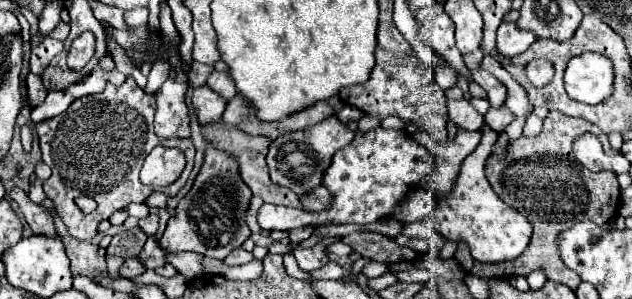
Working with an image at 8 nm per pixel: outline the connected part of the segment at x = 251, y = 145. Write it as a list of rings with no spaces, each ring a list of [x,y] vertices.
[[[213,122],[213,124],[207,124],[203,126],[203,136],[205,140],[213,142],[217,148],[221,150],[227,150],[229,154],[233,154],[235,158],[239,158],[239,166],[241,166],[241,174],[247,182],[247,186],[253,190],[253,196],[259,196],[263,198],[263,202],[271,202],[271,204],[283,204],[283,206],[293,206],[293,208],[304,209],[293,190],[287,190],[285,186],[279,186],[275,182],[271,182],[269,178],[269,172],[267,172],[267,164],[265,164],[265,154],[267,154],[267,146],[269,146],[269,138],[265,136],[249,136],[245,132],[239,132],[237,128],[233,126],[225,126],[223,122]]]

